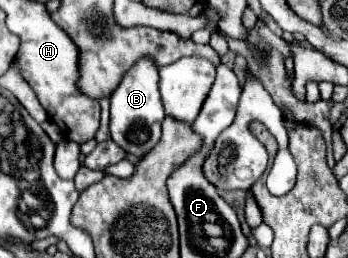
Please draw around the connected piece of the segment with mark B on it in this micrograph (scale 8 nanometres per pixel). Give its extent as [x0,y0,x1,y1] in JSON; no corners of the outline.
[111,57,165,155]

